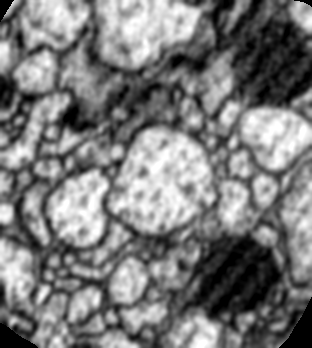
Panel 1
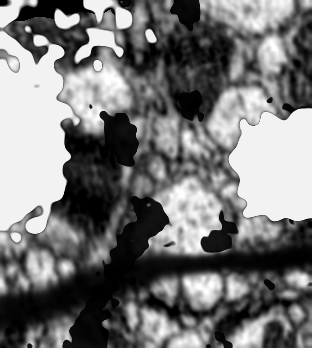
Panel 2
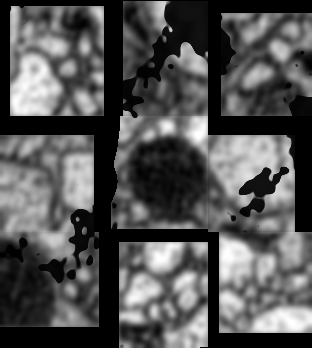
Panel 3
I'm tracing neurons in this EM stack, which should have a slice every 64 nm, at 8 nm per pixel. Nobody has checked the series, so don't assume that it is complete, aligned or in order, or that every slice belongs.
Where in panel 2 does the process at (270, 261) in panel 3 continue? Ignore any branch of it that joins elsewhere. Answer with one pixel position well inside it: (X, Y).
(193, 150)

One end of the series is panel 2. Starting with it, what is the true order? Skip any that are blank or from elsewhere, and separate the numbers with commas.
2, 1, 3

